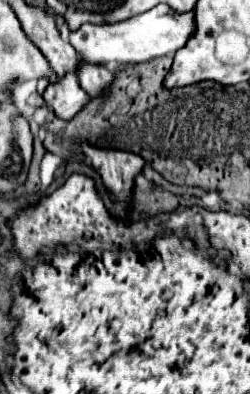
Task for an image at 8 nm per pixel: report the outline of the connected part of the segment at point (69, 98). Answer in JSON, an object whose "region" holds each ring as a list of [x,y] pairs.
{"region":[[[68,74],[68,76],[60,78],[58,84],[50,84],[46,88],[44,100],[52,106],[52,110],[58,118],[72,120],[90,102],[90,96],[86,96],[86,92],[82,92],[78,78],[74,74]]]}

